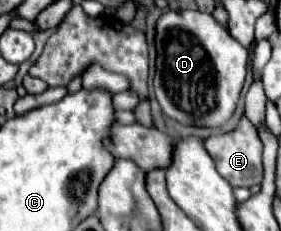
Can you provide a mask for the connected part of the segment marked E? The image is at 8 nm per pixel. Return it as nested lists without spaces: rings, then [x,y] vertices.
[[[242,117],[242,121],[238,123],[238,127],[232,133],[220,133],[220,135],[208,137],[204,141],[204,147],[210,153],[210,157],[214,159],[218,173],[232,187],[250,189],[252,185],[262,183],[262,141],[246,117]]]

